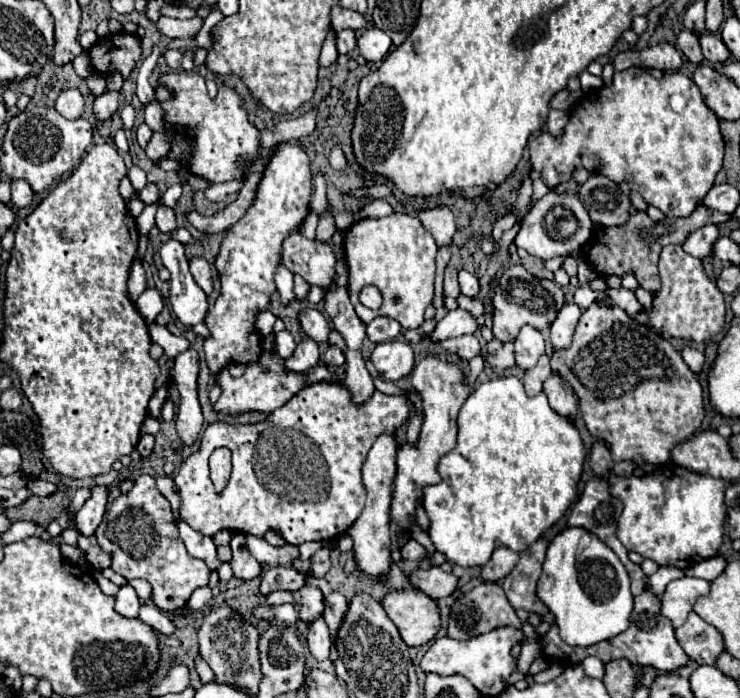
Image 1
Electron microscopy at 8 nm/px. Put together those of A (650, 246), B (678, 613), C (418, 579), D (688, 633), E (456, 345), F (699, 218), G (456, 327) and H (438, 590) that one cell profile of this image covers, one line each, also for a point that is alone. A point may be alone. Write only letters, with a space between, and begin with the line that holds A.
A F
B
C H
D
E
G

